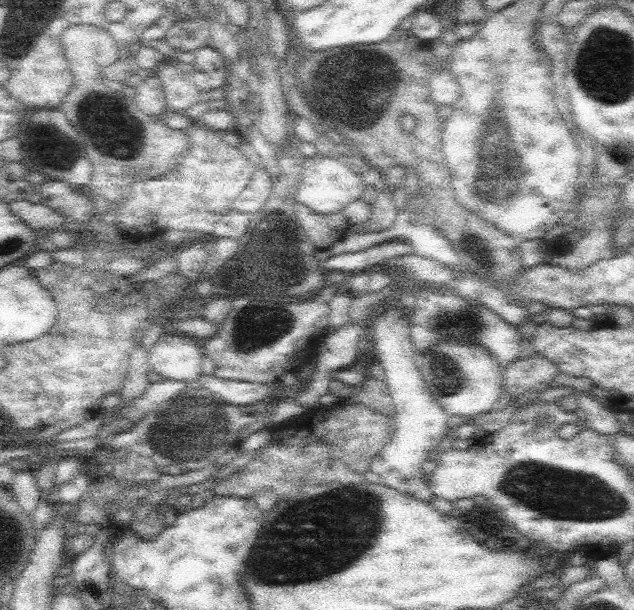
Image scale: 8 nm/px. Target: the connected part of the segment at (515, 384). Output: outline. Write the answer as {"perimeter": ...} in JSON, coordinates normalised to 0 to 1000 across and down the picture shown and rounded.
{"perimeter":[[[838,580],[830,587],[820,585],[793,607],[793,641],[803,644],[811,656],[825,646],[833,649],[833,644],[845,649],[861,639],[880,613],[874,593],[858,584]]]}

